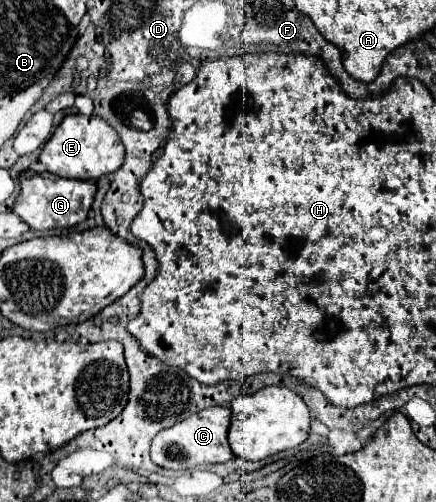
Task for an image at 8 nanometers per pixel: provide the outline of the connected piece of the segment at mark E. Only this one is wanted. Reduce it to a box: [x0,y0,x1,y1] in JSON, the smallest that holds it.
[40,115,124,181]

